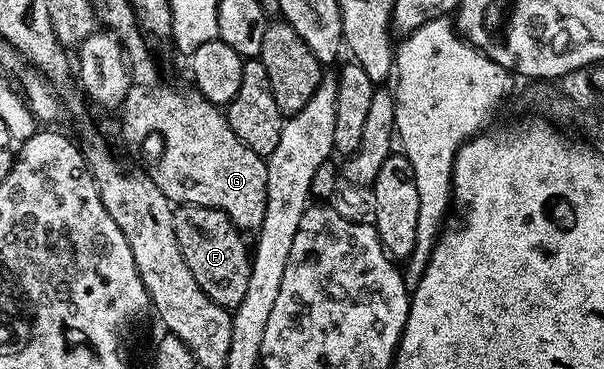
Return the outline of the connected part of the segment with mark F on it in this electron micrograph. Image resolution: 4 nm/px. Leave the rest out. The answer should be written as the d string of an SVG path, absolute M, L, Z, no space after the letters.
M182 205L173 212L172 218L182 259L186 259L186 267L190 267L194 283L198 283L198 287L202 287L202 291L214 303L234 311L246 296L246 283L250 283L252 266L250 249L244 246L241 231L224 211L210 207Z

